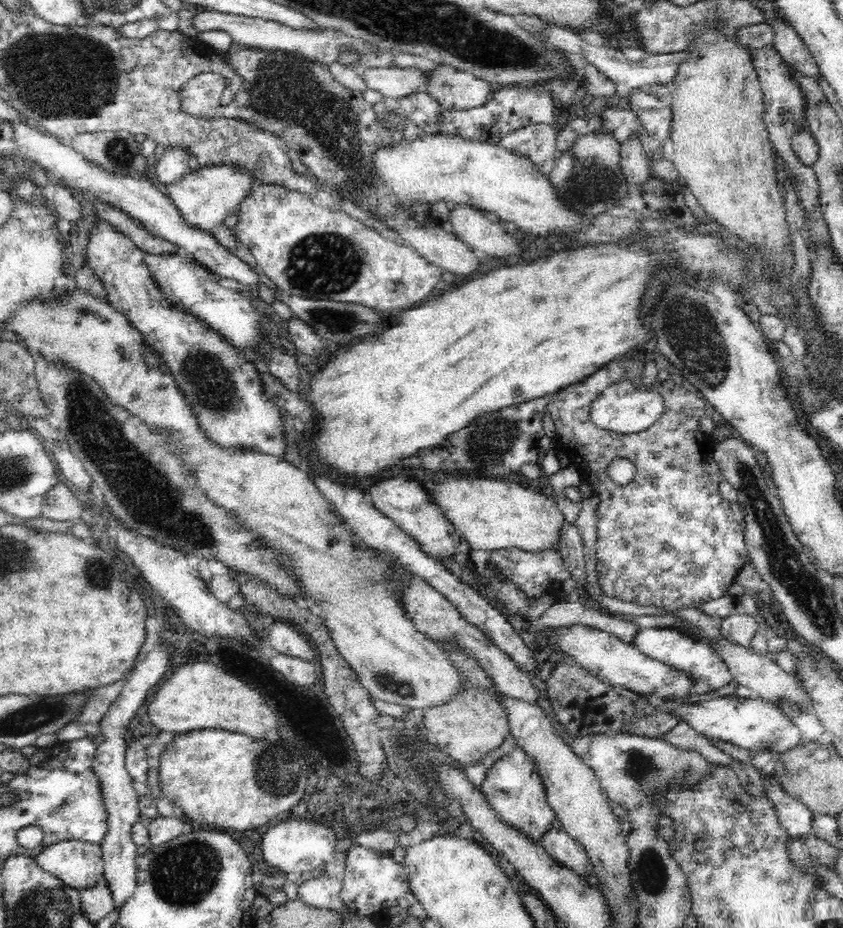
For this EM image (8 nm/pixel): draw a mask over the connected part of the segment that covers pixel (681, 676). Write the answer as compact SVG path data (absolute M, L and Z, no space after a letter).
M584 624L539 629L539 632L544 635L552 651L576 661L580 667L588 669L588 672L617 686L620 690L643 694L648 698L652 694L655 694L656 698L687 698L692 694L694 678L688 676L688 673L680 672L670 665L650 658L633 644L625 643L612 633Z

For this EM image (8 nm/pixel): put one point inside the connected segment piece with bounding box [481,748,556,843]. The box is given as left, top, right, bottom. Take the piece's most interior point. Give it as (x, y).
(513, 788)

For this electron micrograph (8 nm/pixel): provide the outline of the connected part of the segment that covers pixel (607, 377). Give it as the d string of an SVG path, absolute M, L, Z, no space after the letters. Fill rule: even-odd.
M618 359L616 362L610 362L606 367L598 370L595 374L592 374L592 376L585 378L582 382L564 387L562 390L558 391L554 400L550 400L550 404L547 404L546 411L550 412L550 416L552 416L552 420L554 420L554 424L556 424L556 432L558 432L558 436L560 436L560 442L558 444L562 444L563 448L566 448L565 452L572 456L569 460L571 460L571 464L574 464L574 466L580 470L584 483L590 488L590 492L598 496L596 508L596 526L597 535L599 536L597 538L598 552L594 553L595 556L598 556L598 580L600 580L600 583L598 584L604 594L610 596L610 598L624 600L624 602L632 602L632 604L639 604L640 606L661 606L666 610L676 610L678 608L684 608L684 606L699 607L703 602L726 596L728 588L736 581L736 576L742 571L742 567L749 562L747 544L744 540L745 518L743 515L743 508L738 502L734 503L724 499L718 489L720 481L723 480L723 476L720 472L718 463L713 458L713 450L716 443L710 439L710 436L700 431L699 418L704 415L704 406L706 406L704 398L686 384L676 385L672 379L668 379L664 382L658 381L657 379L655 383L644 386L641 382L644 368L645 365L640 362L640 360ZM620 380L629 380L632 384L635 384L636 387L656 390L657 394L664 399L664 414L661 414L661 417L643 432L626 434L623 436L619 433L600 429L592 422L591 416L589 415L592 403L610 386L610 384L620 382ZM614 458L628 459L630 462L634 463L636 472L634 478L628 482L628 484L616 484L608 476L606 468L608 468L608 464L610 464Z

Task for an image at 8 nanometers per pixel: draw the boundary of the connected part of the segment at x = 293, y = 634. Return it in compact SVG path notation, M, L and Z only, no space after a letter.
M268 621L265 631L268 642L278 650L279 653L289 657L298 657L314 663L315 649L306 637L294 629L292 624L282 621Z

